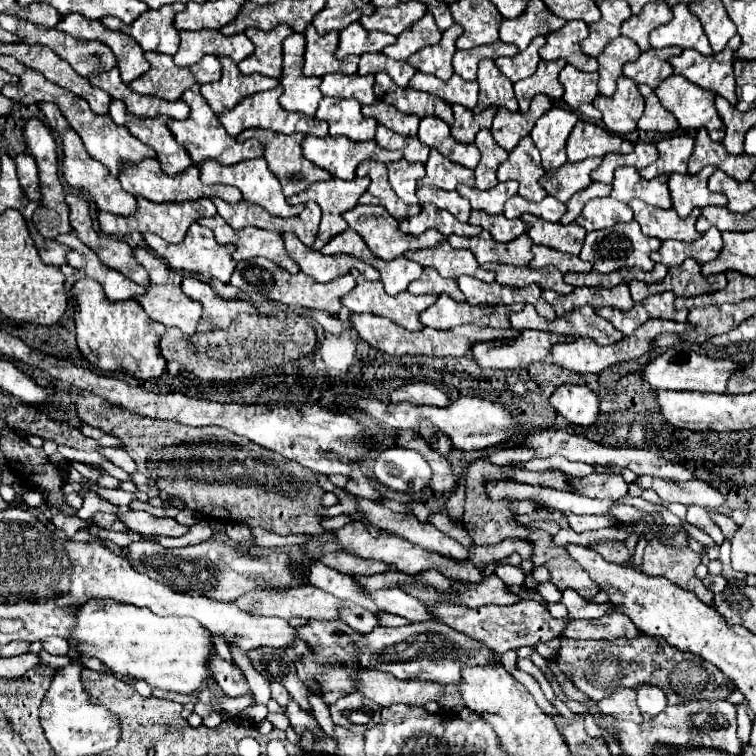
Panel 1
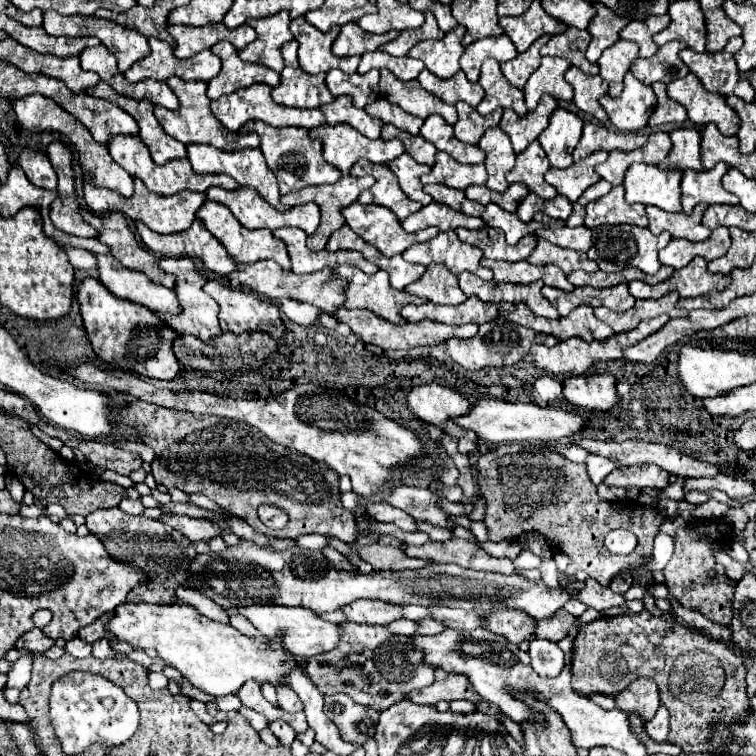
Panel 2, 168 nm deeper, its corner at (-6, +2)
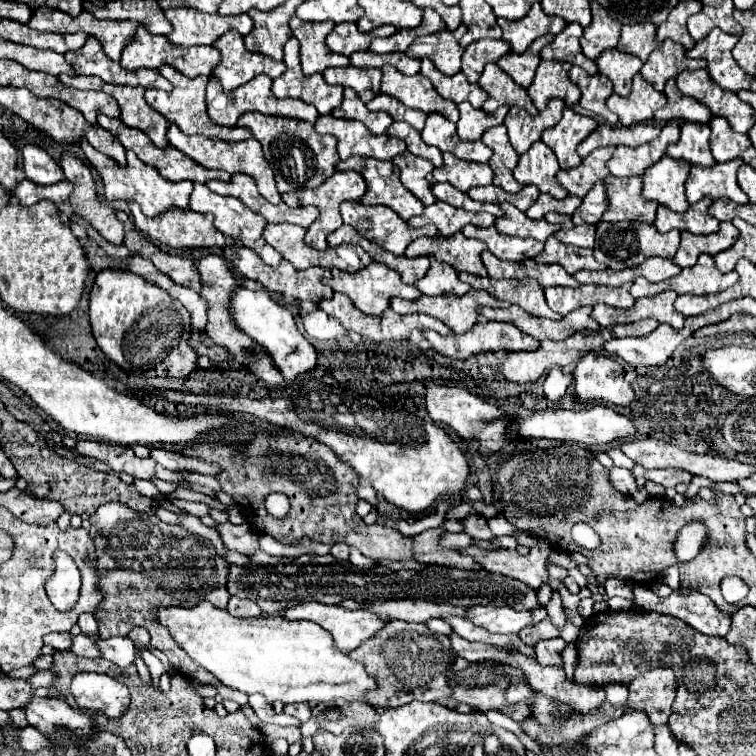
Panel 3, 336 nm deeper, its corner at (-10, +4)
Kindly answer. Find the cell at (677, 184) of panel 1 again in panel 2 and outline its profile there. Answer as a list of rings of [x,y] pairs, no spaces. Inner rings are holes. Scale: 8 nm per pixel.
[[[718,162],[712,170],[684,170],[682,178],[682,208],[686,214],[694,210],[696,204],[738,204],[738,196],[722,188],[722,176],[728,172],[726,162]]]

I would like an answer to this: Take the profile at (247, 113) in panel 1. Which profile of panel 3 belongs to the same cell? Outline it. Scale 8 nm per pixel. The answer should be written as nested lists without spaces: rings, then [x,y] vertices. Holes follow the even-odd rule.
[[[262,74],[262,76],[252,78],[248,84],[238,86],[238,88],[232,90],[232,92],[224,92],[222,86],[220,86],[214,78],[210,78],[208,88],[206,88],[208,116],[210,116],[216,124],[220,124],[220,126],[236,126],[236,120],[238,120],[244,112],[260,112],[260,114],[266,114],[266,116],[282,116],[282,118],[286,116],[286,118],[304,120],[304,122],[310,122],[310,124],[314,124],[314,122],[320,118],[318,110],[314,110],[314,106],[310,106],[310,104],[306,104],[306,102],[302,102],[302,100],[288,100],[288,98],[286,98],[286,100],[278,100],[278,98],[274,98],[270,86],[272,86],[272,80],[270,80],[266,74]]]

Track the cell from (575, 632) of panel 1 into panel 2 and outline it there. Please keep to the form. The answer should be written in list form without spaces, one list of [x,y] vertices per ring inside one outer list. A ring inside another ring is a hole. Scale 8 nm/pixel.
[[[558,610],[554,616],[536,622],[536,638],[544,638],[544,640],[552,640],[552,642],[560,642],[570,628],[574,628],[576,618],[564,610]]]

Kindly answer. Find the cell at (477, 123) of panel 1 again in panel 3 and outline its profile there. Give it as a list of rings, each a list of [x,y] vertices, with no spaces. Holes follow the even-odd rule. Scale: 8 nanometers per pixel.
[[[470,102],[458,104],[460,108],[460,120],[458,120],[458,136],[466,142],[476,142],[482,138],[482,134],[494,126],[494,120],[490,122],[490,114],[484,110],[474,108]]]

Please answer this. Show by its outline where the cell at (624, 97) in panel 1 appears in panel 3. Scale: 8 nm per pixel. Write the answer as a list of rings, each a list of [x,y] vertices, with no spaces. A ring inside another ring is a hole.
[[[640,74],[632,78],[632,90],[626,98],[612,94],[606,106],[620,118],[622,126],[634,126],[652,120],[654,112],[666,104],[666,96],[654,90]]]

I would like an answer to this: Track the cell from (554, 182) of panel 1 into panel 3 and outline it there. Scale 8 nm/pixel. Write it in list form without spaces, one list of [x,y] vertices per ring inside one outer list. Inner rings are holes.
[[[596,148],[590,152],[580,166],[570,170],[560,170],[556,174],[558,182],[574,196],[584,198],[586,192],[600,180],[604,180],[610,172],[606,168],[606,162],[612,158],[614,148]]]

